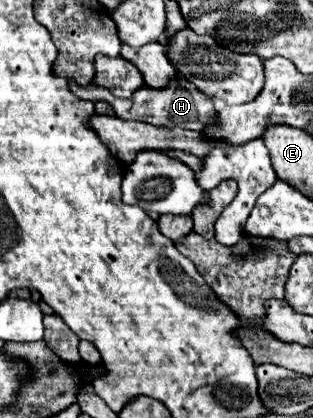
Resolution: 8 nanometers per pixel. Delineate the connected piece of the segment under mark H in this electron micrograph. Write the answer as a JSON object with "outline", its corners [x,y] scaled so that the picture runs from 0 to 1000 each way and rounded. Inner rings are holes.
{"outline":[[[575,189],[575,194],[550,194],[550,203],[537,203],[537,213],[479,213],[460,208],[447,218],[435,218],[415,237],[377,237],[358,232],[358,222],[345,213],[319,213],[313,203],[281,203],[281,208],[256,208],[256,203],[230,203],[230,194],[217,194],[224,218],[256,232],[256,237],[332,237],[358,251],[358,261],[371,266],[371,280],[396,285],[396,289],[454,289],[454,294],[479,294],[498,304],[581,304],[581,309],[620,309],[639,313],[652,309],[652,299],[665,299],[665,289],[677,289],[677,246],[671,232],[652,232],[652,222],[639,222],[633,213],[620,213],[613,199]]]}

